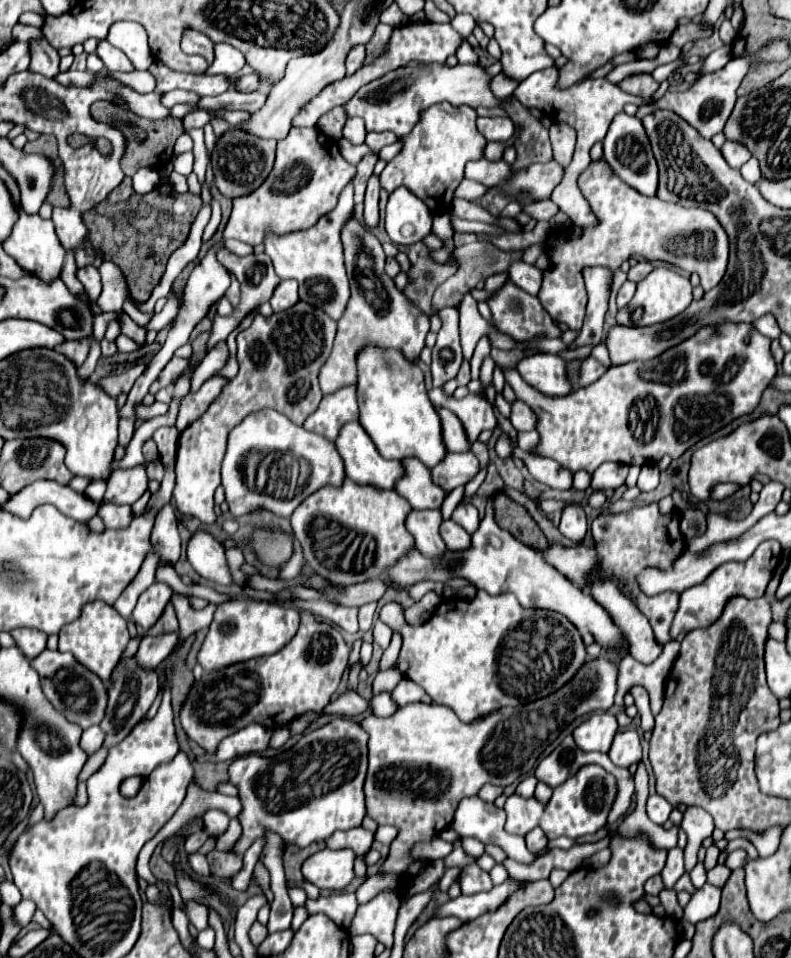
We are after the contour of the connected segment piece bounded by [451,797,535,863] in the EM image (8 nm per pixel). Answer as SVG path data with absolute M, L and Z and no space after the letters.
M465 797L455 813L451 829L459 837L475 837L481 843L499 845L511 859L519 863L531 863L533 853L525 847L525 839L519 835L509 835L505 829L505 811L497 809L493 803L485 803L479 797Z

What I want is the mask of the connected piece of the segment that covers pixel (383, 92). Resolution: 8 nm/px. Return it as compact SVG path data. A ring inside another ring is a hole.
M439 63L409 65L409 67L403 67L403 69L391 71L385 77L375 79L367 87L359 89L355 93L355 97L345 107L347 107L347 115L349 117L357 115L357 117L365 119L367 131L393 131L397 137L405 137L407 133L411 133L411 129L415 127L415 123L419 123L421 111L425 111L427 107L431 107L435 103L441 103L441 101L447 101L447 103L451 103L455 107L459 107L459 105L469 105L469 107L477 107L477 105L483 105L483 107L501 107L501 103L505 103L505 101L499 101L499 99L493 97L493 93L489 91L489 81L491 81L491 77L487 75L485 67L473 67L473 65L455 65L455 67L449 67L449 65L439 65Z

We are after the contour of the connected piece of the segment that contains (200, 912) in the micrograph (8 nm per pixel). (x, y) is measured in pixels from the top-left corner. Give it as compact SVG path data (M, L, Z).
M185 903L185 913L189 917L189 921L197 927L197 931L203 931L209 927L209 909L201 903Z

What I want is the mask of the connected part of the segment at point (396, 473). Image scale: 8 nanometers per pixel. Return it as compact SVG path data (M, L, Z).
M357 421L345 423L333 443L343 457L345 475L355 483L393 489L395 481L403 475L403 465L383 459Z

